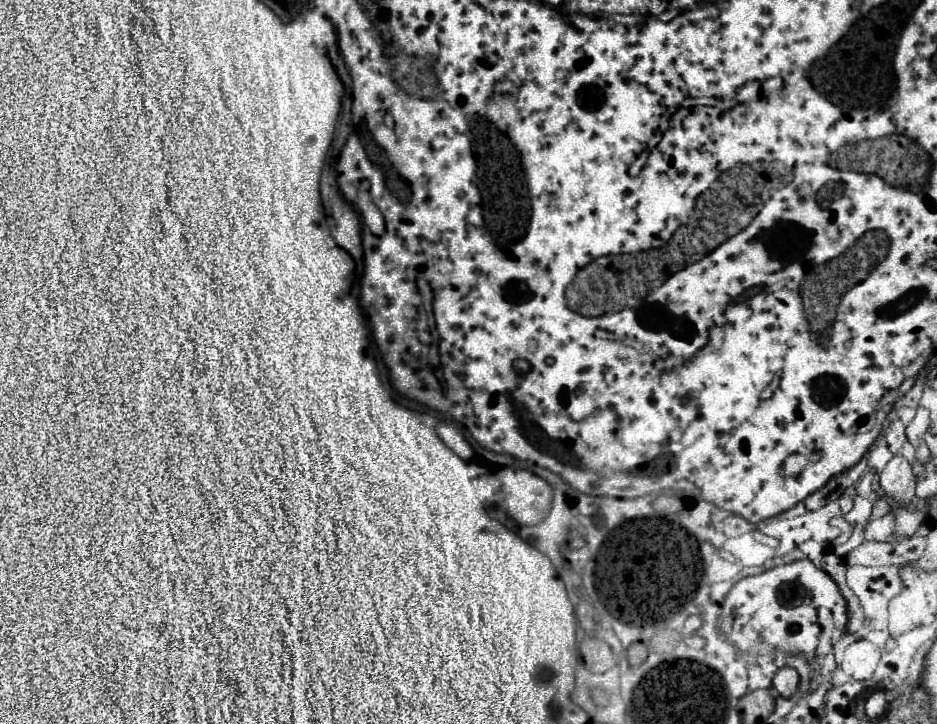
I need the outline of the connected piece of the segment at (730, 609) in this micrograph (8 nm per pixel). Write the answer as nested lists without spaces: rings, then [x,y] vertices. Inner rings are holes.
[[[807,558],[791,564],[781,564],[763,574],[741,578],[729,590],[725,596],[721,622],[731,622],[731,632],[723,634],[741,652],[751,652],[757,644],[765,642],[781,652],[799,654],[799,646],[809,646],[809,642],[819,640],[821,628],[815,616],[819,606],[827,606],[833,612],[835,640],[839,640],[847,624],[847,606],[833,578],[821,568],[815,568]]]

